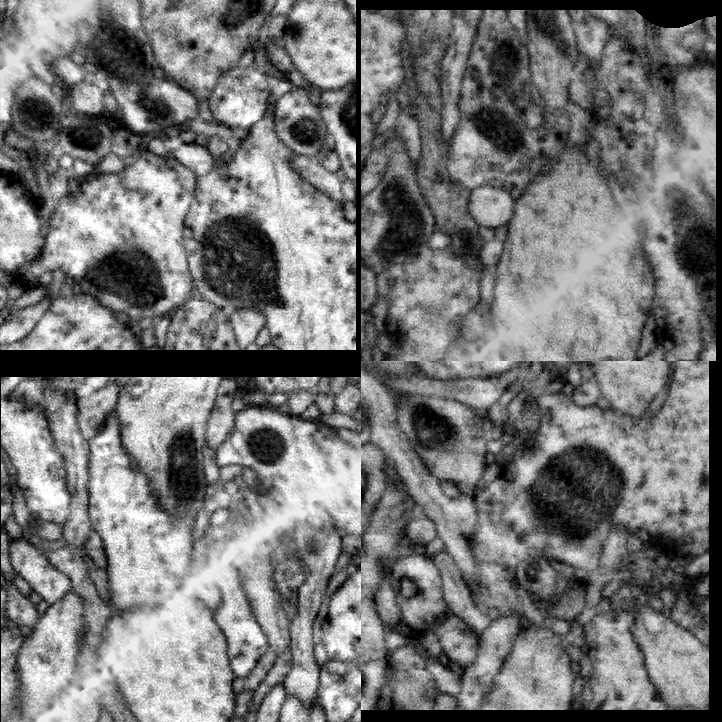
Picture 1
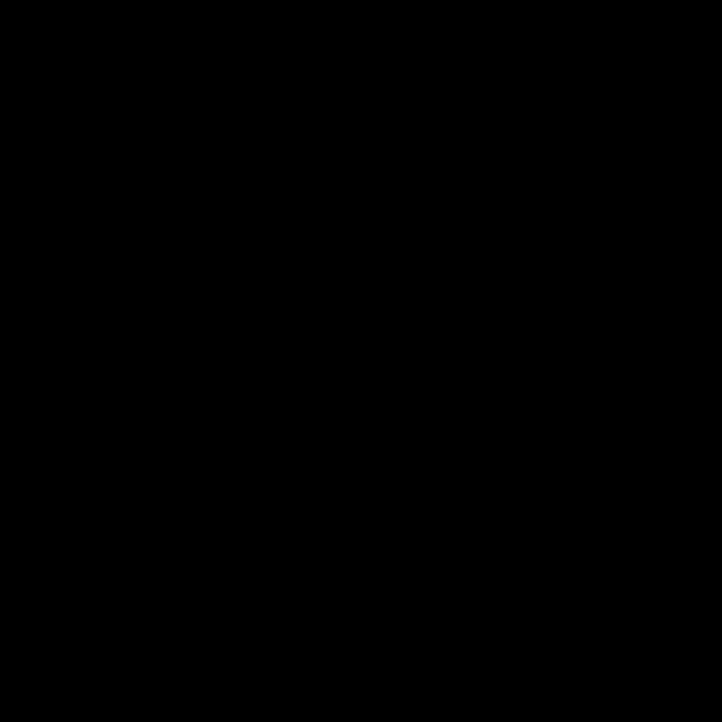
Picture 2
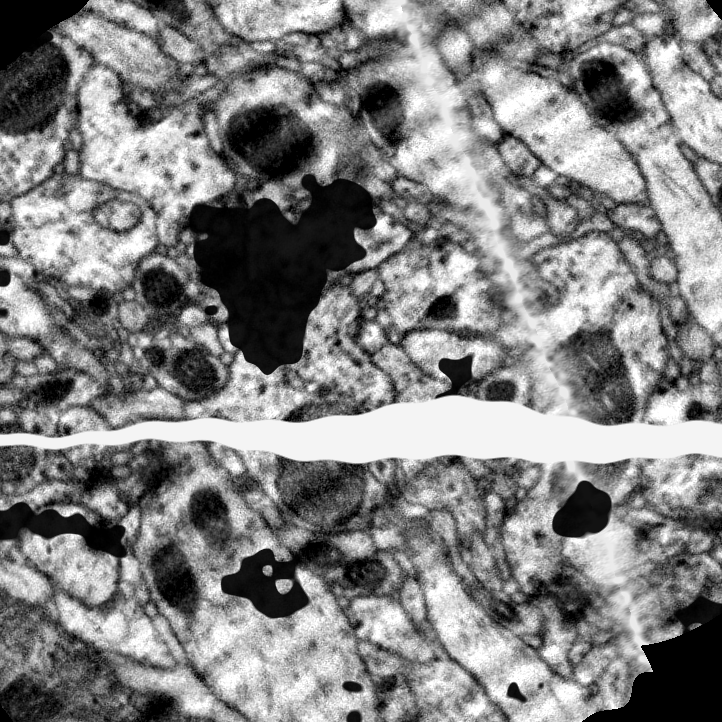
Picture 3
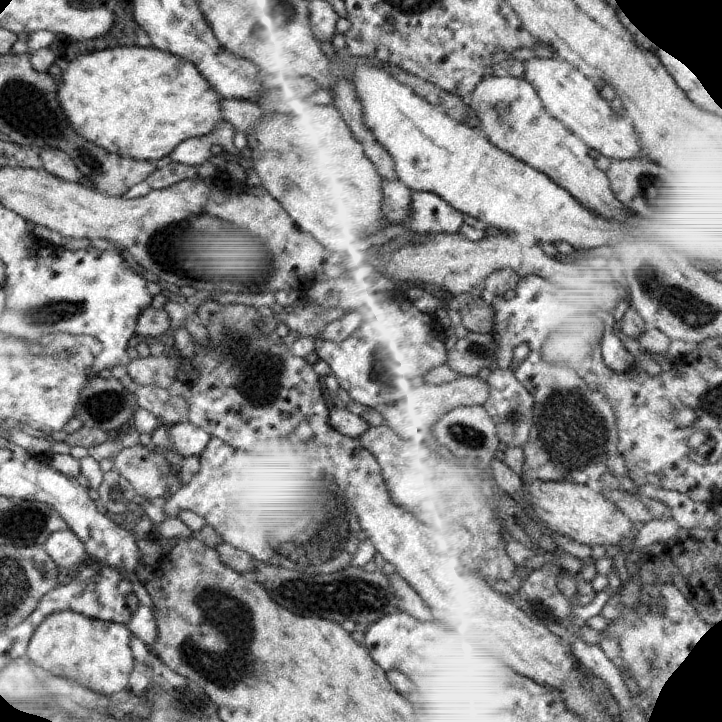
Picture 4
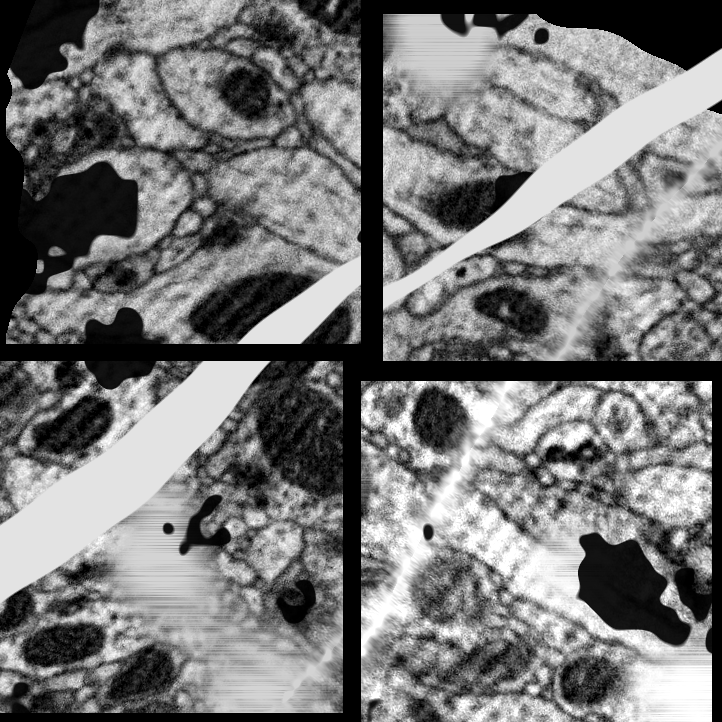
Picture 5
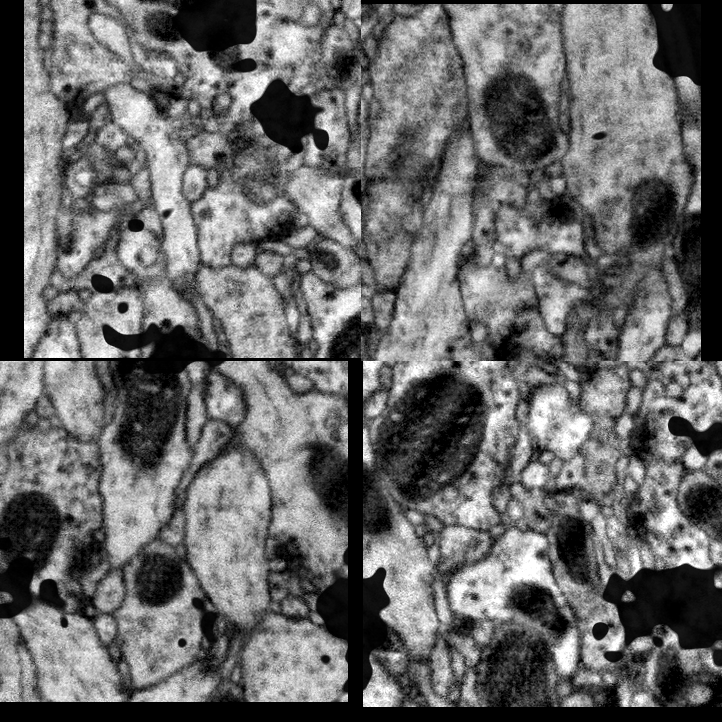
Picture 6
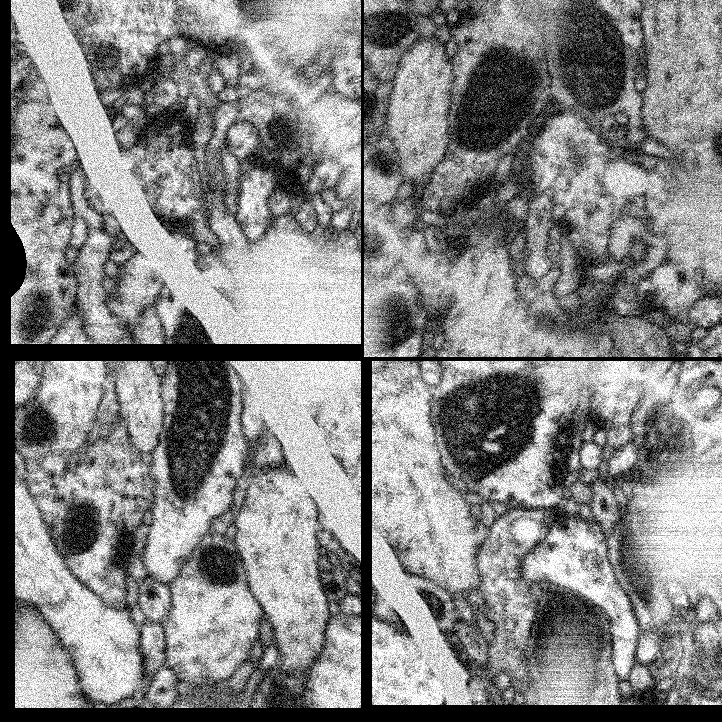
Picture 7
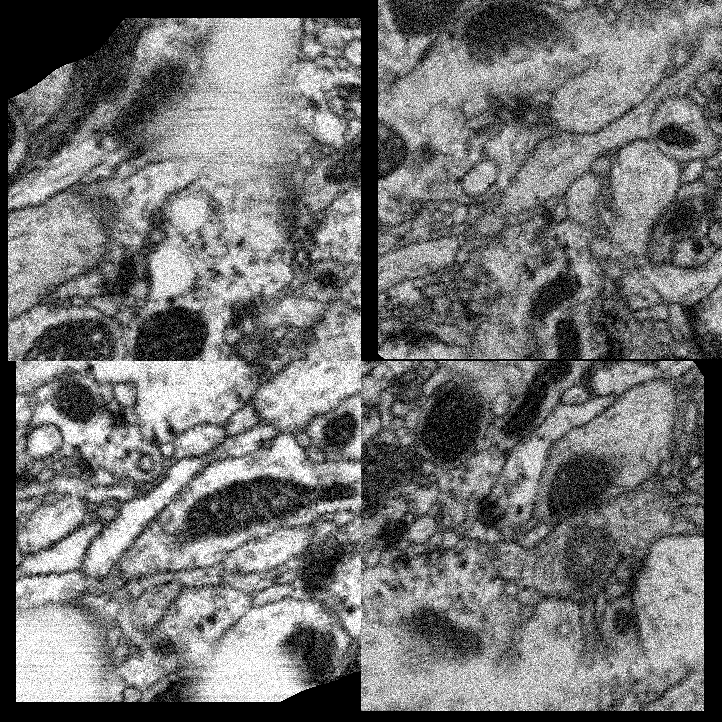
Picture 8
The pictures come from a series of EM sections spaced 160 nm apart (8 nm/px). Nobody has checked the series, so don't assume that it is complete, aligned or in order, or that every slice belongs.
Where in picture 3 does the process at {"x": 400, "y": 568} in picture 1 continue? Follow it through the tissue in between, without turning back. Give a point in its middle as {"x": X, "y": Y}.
{"x": 640, "y": 222}

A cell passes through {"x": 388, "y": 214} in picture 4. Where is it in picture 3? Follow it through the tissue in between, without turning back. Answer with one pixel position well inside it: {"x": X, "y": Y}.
{"x": 526, "y": 225}

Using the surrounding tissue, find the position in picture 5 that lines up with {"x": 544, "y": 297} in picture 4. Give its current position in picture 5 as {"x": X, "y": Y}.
{"x": 638, "y": 304}

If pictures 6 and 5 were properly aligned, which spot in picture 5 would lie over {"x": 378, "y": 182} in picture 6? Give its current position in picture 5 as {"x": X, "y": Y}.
{"x": 586, "y": 508}

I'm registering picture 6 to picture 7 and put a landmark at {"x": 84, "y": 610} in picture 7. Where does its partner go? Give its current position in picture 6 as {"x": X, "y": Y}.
{"x": 38, "y": 621}

